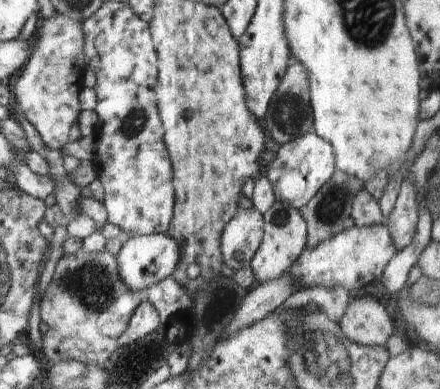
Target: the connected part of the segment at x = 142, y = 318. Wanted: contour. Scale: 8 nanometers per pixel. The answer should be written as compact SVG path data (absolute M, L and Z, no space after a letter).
M144 298L134 309L130 317L127 329L119 336L117 343L119 346L126 346L156 330L160 321L157 310L151 302Z

